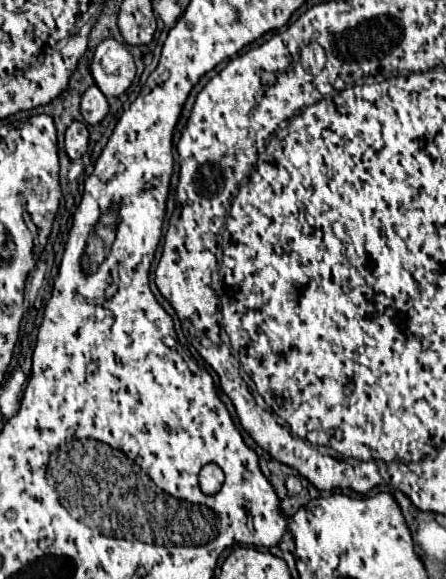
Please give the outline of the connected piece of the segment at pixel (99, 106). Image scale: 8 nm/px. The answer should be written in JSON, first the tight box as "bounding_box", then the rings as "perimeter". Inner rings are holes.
{"bounding_box":[81,85,109,125],"perimeter":[[[91,85],[81,97],[81,115],[89,125],[97,125],[109,111],[105,95],[99,91],[97,85]]]}

